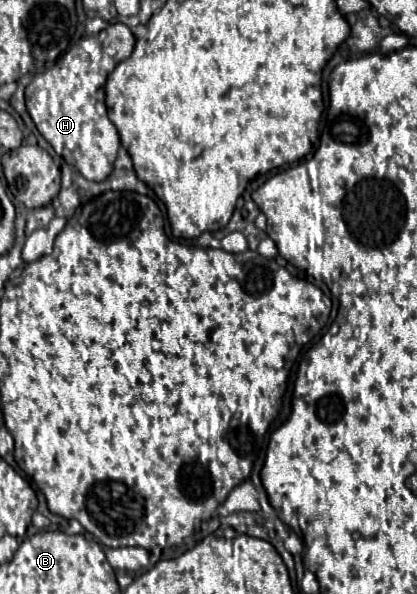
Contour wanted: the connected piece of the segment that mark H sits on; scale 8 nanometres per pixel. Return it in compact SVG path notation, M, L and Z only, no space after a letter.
M111 23L98 35L74 43L51 69L35 75L25 89L27 111L43 139L87 181L105 181L113 171L121 143L115 125L107 117L103 87L107 75L115 69L117 59L127 59L133 53L133 47L135 37L131 29L123 23Z

